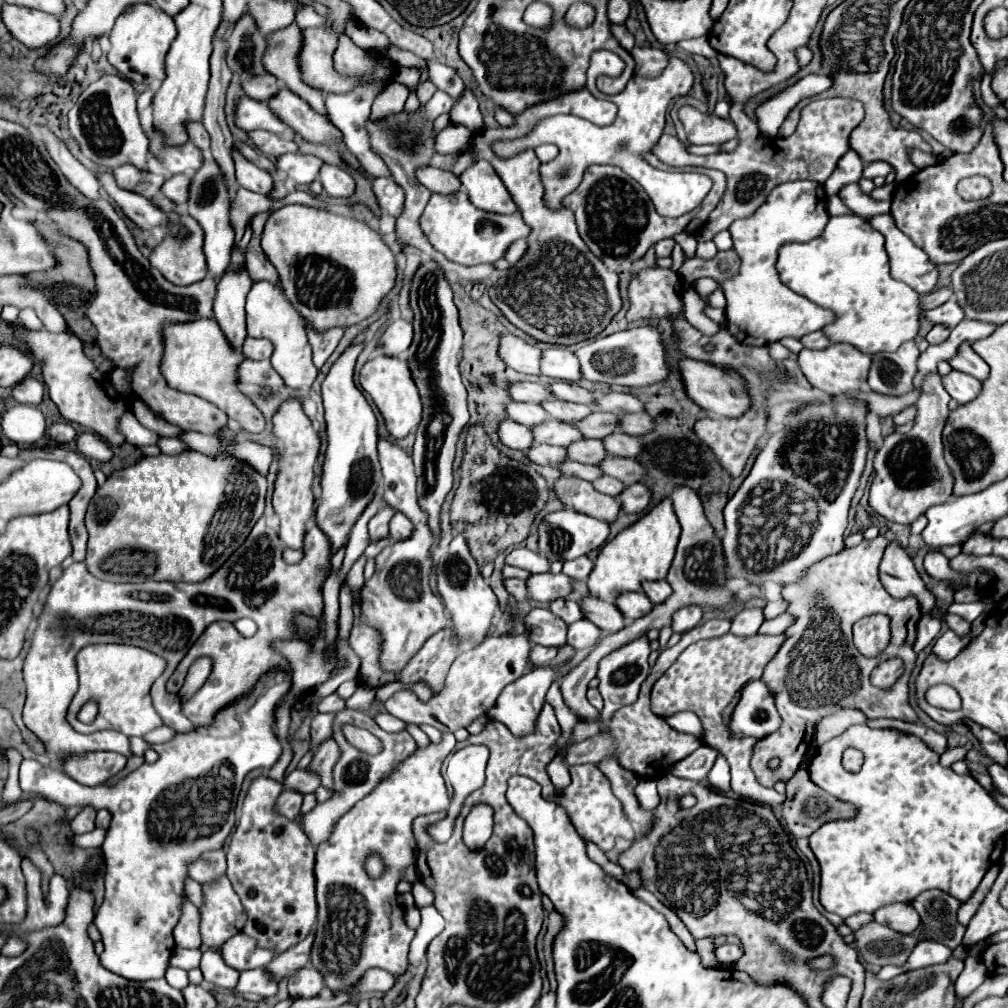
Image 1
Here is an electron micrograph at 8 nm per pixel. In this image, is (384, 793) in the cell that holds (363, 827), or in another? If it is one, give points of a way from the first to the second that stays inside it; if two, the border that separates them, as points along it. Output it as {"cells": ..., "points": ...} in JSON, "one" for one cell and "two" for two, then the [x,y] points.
{"cells":"one","points":[[371,810]]}

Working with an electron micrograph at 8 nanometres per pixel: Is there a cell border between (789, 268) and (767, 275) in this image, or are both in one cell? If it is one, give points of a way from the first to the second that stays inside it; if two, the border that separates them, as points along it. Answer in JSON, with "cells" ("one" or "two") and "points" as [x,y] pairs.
{"cells":"two","points":[[811,302],[782,283],[776,269],[776,263],[779,250],[784,245],[793,242],[807,243],[815,238]]}

